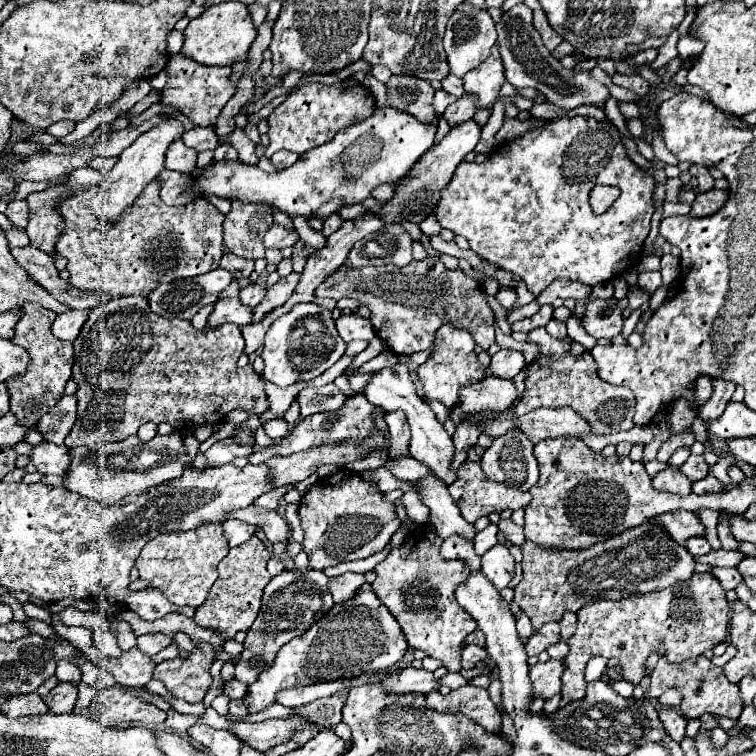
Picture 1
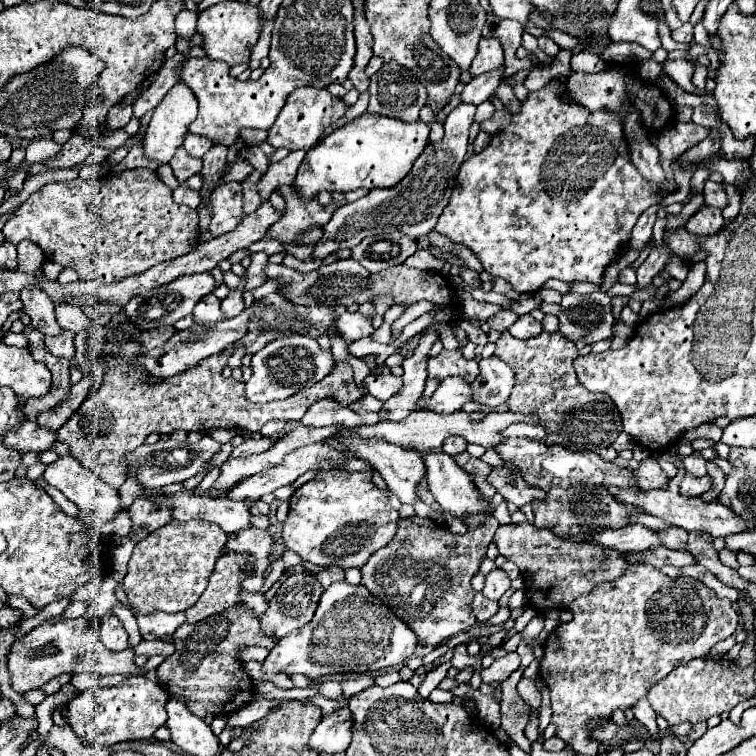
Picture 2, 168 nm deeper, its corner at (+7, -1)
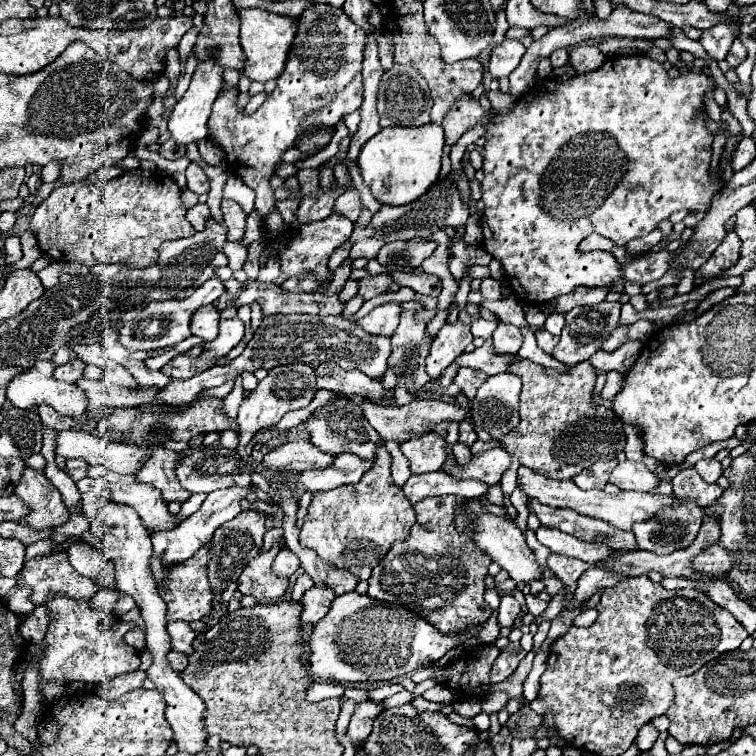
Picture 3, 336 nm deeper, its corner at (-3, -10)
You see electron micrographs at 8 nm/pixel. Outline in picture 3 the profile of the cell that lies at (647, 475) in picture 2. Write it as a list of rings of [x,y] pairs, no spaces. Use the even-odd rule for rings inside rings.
[[[621,461],[617,467],[611,471],[609,481],[617,485],[619,489],[629,489],[629,491],[651,491],[657,487],[657,477],[647,471],[647,467],[641,461]]]

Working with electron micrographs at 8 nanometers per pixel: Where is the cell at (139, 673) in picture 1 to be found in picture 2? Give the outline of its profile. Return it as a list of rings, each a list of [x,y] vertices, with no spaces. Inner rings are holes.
[[[51,618],[41,626],[33,628],[25,634],[19,642],[15,642],[7,654],[7,670],[11,676],[11,688],[19,694],[27,690],[35,690],[41,684],[49,682],[61,674],[77,674],[89,672],[97,676],[111,676],[111,674],[127,674],[127,676],[143,676],[145,670],[135,664],[135,654],[131,648],[123,652],[111,652],[101,644],[99,638],[99,622],[87,622],[85,618],[77,620],[63,620]]]

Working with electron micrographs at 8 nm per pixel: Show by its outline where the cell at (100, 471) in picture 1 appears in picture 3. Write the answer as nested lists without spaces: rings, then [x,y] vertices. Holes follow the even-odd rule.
[[[211,445],[211,447],[201,447],[193,455],[185,457],[183,463],[177,465],[175,473],[177,473],[181,487],[185,487],[187,491],[191,491],[191,493],[211,493],[211,491],[231,487],[231,485],[249,487],[253,469],[255,469],[255,465],[251,461],[245,461],[237,451],[225,449],[221,445]]]

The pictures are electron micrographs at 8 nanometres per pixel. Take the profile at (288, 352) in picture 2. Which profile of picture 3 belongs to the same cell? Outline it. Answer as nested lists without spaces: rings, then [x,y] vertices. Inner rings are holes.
[[[293,363],[293,365],[285,365],[285,367],[277,367],[271,369],[269,375],[251,391],[251,397],[245,397],[245,401],[239,407],[239,445],[245,447],[253,435],[257,431],[261,431],[263,427],[275,425],[287,411],[295,411],[295,409],[303,409],[311,403],[311,399],[315,397],[315,371],[309,365],[303,363]]]

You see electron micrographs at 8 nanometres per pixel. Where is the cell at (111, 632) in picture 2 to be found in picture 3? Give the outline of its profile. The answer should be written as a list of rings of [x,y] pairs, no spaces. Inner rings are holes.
[[[133,627],[131,631],[127,631],[125,635],[125,643],[135,647],[137,651],[141,651],[145,647],[145,631],[141,627]]]

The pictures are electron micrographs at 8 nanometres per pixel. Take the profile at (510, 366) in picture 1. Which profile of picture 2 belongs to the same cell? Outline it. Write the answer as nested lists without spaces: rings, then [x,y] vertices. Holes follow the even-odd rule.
[[[497,356],[481,358],[479,368],[481,368],[481,374],[471,384],[475,400],[491,408],[503,404],[515,386],[513,370]]]

